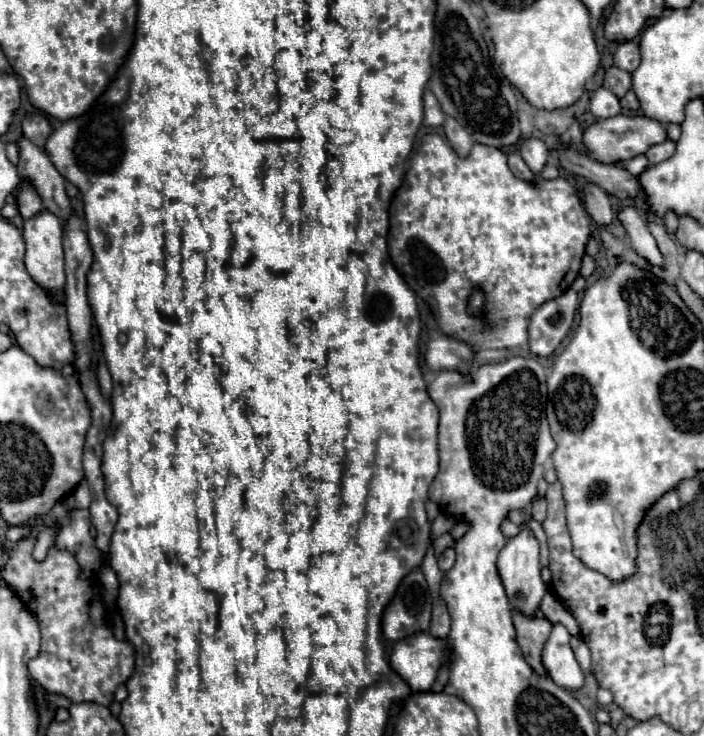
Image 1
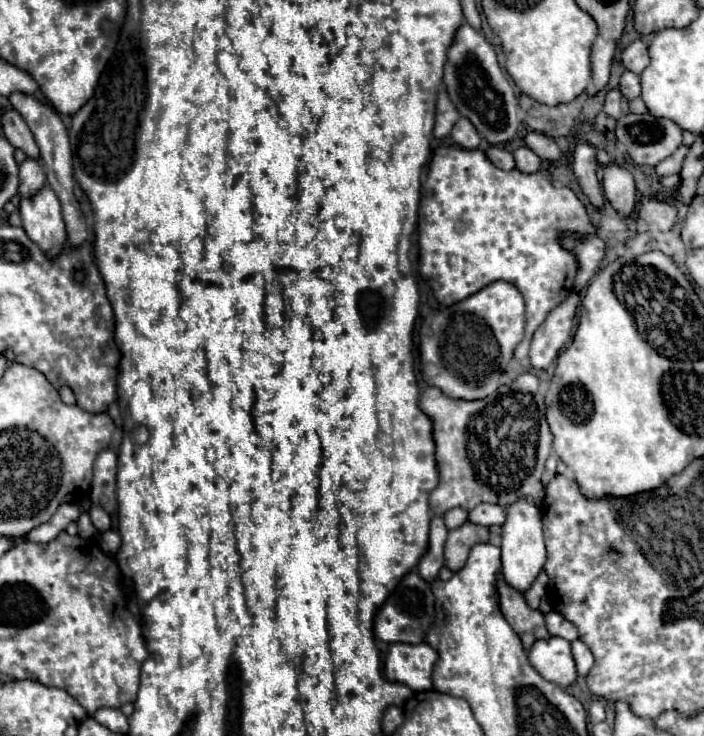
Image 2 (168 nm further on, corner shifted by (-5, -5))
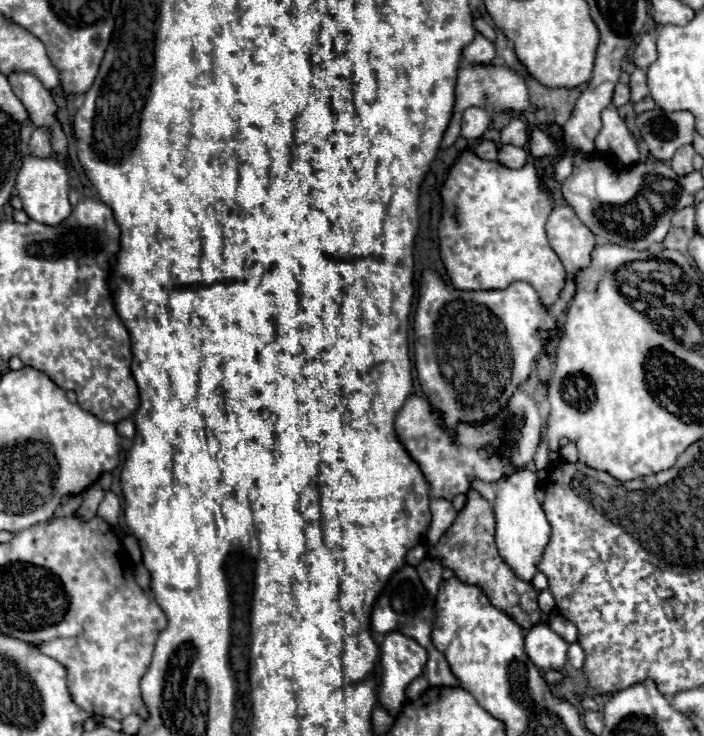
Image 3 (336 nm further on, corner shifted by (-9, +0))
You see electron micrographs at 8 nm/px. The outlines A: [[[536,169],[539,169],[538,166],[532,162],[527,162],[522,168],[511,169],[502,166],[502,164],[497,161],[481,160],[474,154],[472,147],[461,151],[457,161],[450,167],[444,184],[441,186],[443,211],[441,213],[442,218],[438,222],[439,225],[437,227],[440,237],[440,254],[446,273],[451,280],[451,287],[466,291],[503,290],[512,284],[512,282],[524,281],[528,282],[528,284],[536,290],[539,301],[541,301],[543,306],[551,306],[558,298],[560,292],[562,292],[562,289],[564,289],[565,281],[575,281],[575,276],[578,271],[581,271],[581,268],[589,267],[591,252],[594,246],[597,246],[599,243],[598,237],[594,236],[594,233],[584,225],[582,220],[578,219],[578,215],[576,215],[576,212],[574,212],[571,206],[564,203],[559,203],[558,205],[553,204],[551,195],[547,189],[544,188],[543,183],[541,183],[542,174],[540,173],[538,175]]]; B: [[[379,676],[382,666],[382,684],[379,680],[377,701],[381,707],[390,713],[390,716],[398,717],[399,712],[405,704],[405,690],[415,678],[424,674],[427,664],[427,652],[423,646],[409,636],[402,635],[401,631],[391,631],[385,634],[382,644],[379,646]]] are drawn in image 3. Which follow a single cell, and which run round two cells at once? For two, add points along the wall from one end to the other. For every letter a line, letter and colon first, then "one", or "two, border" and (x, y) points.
A: two, border (554, 205), (547, 215), (544, 231), (548, 245), (563, 265), (567, 279)
B: one

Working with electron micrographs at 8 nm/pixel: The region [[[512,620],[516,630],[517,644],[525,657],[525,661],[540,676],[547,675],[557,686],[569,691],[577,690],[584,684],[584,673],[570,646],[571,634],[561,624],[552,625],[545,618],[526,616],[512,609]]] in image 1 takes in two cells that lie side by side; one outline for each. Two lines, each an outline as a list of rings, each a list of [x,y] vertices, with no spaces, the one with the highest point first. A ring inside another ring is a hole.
[[[512,609],[512,620],[516,630],[517,644],[525,657],[525,661],[540,676],[546,675],[541,661],[541,651],[553,629],[553,625],[545,618],[526,616]]]
[[[561,624],[553,625],[549,639],[541,651],[541,661],[546,675],[569,691],[577,690],[584,684],[584,673],[570,646],[571,634]]]

